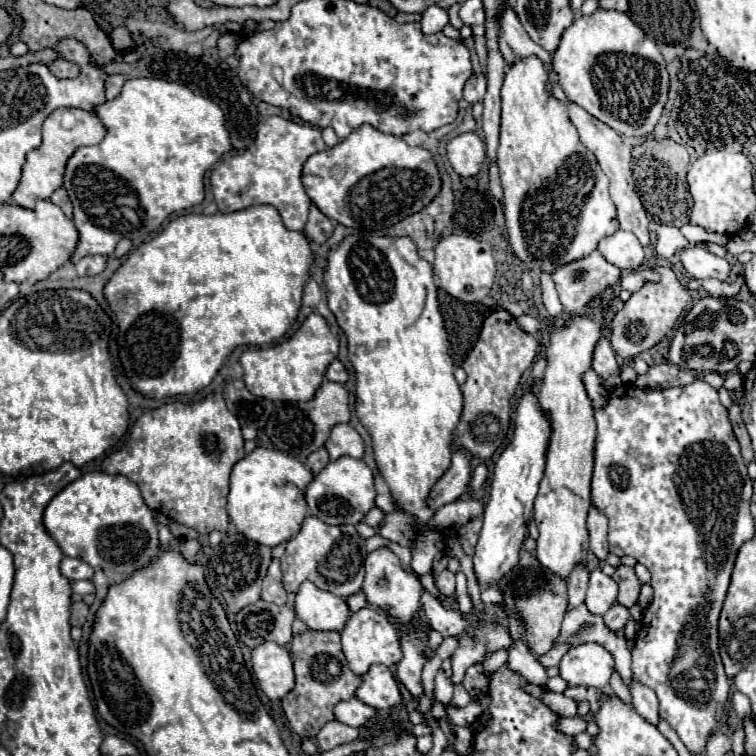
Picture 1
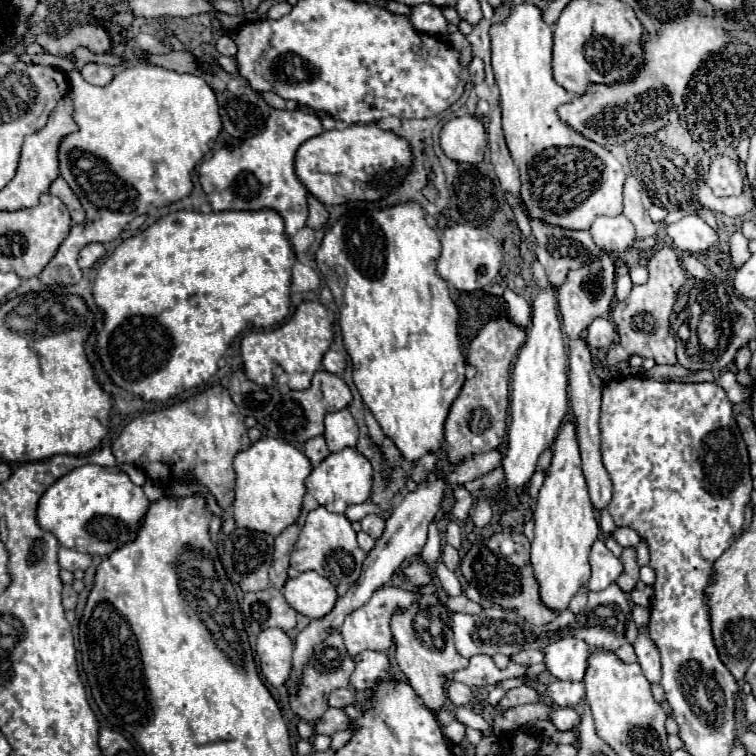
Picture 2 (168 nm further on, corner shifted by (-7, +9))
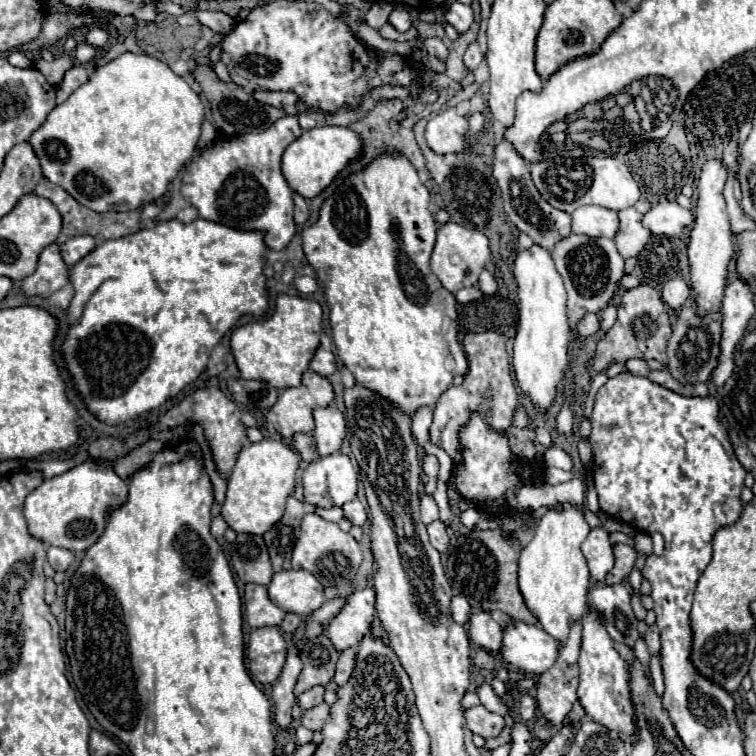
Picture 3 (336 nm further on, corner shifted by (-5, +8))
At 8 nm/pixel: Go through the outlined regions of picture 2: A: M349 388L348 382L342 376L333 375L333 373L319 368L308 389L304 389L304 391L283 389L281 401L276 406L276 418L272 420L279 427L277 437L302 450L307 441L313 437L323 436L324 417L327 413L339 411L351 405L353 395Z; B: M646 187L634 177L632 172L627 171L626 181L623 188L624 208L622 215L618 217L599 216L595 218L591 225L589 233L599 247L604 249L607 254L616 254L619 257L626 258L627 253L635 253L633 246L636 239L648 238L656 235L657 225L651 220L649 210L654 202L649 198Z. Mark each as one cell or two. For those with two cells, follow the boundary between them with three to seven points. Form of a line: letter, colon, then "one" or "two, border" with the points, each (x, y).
A: one
B: two, border (622, 215), (634, 225), (636, 238)

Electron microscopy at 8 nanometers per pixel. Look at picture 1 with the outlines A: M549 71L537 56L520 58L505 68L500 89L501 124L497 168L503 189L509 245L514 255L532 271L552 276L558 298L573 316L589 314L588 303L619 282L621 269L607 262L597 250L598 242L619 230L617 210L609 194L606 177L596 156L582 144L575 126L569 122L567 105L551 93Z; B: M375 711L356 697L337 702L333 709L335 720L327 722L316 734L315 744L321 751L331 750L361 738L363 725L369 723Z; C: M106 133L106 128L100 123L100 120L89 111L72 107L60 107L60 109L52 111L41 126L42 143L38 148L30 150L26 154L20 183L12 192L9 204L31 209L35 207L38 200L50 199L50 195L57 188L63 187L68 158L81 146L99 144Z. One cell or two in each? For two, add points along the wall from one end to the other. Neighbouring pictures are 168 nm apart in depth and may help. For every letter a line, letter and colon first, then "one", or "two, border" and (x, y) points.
A: two, border (596, 250), (594, 249), (573, 261), (561, 264), (549, 273)
B: two, border (335, 719), (348, 725), (360, 730)
C: one

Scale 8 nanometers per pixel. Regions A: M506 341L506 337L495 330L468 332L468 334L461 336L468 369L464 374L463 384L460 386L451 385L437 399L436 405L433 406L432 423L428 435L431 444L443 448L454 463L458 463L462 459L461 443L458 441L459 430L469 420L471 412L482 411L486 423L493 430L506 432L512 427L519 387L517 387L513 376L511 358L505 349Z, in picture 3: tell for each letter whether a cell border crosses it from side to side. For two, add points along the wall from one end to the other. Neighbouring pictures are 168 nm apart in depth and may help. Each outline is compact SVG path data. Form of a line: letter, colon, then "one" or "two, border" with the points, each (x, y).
A: one

